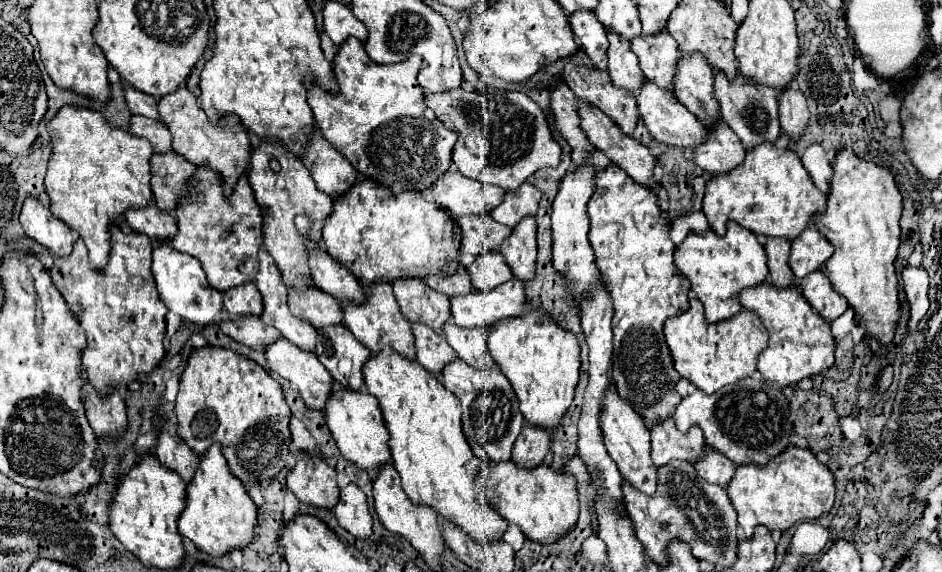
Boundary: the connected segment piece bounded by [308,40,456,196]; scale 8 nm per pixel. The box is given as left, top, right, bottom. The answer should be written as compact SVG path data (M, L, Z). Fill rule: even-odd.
M346 40L342 48L338 48L338 56L334 58L334 74L340 86L338 94L322 92L322 88L312 86L308 104L314 112L314 120L326 140L334 144L334 148L346 156L346 160L366 178L390 188L396 194L400 192L426 192L430 190L440 176L444 176L452 166L452 150L456 144L456 134L448 130L424 102L424 90L420 88L416 74L422 68L422 58L412 56L400 64L372 64L366 56L364 44L360 40Z

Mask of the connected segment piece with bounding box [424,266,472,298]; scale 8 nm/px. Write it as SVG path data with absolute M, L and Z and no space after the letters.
M460 266L454 276L446 276L446 278L442 278L442 276L426 276L424 282L428 284L428 288L432 288L436 292L442 292L448 298L454 298L454 296L462 296L462 294L470 294L472 292L470 276L464 270L464 266Z

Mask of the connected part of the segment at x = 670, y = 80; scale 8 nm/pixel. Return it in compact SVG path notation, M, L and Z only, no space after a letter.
M668 32L662 36L638 36L632 44L632 52L638 56L638 66L644 76L662 90L674 94L674 76L680 52Z

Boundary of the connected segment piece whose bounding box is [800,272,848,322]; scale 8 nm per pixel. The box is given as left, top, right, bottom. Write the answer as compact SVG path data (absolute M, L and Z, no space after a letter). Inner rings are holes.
M812 272L806 276L806 280L800 280L800 292L826 322L836 320L848 308L846 300L842 300L842 296L830 288L830 280L826 280L824 272Z

